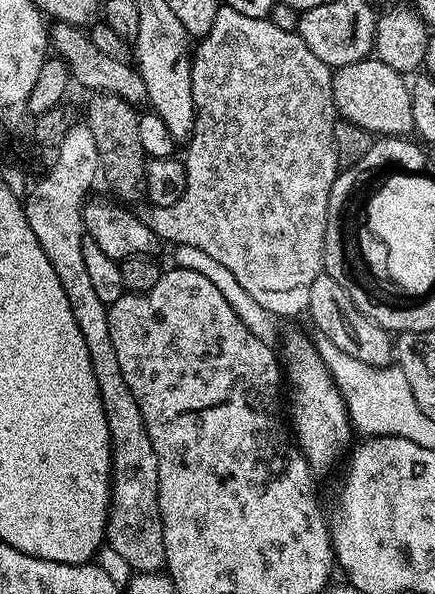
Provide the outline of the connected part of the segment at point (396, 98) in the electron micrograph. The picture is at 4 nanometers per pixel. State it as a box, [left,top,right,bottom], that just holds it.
[333,57,414,136]

